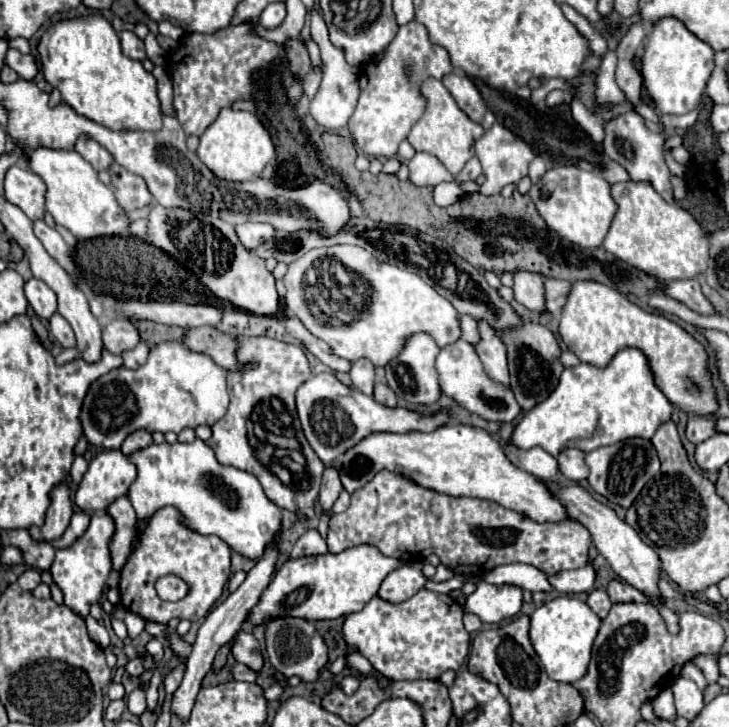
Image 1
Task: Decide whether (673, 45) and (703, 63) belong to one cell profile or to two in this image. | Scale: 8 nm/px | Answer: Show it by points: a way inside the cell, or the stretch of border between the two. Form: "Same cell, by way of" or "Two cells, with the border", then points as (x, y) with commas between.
Same cell, by way of (687, 56)

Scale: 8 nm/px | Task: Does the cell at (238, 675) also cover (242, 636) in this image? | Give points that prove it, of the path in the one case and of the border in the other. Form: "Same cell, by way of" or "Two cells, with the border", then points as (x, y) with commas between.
Two cells, with the border (237, 662), (246, 665), (247, 667), (249, 667), (249, 669), (256, 671), (258, 674)

